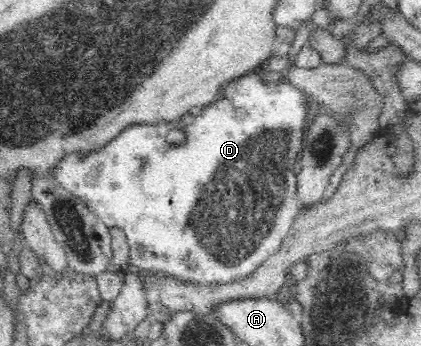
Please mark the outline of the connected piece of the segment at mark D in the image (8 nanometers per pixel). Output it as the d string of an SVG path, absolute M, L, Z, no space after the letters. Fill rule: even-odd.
M251 71L227 84L219 98L204 106L200 114L191 115L187 112L172 122L130 125L96 152L88 154L75 152L66 155L52 171L52 178L69 193L84 201L107 227L119 228L126 234L127 244L130 247L129 267L146 273L170 274L181 281L189 281L193 284L231 283L251 275L260 263L277 251L283 239L291 231L293 222L302 208L297 195L297 174L293 171L293 165L299 161L304 146L303 127L307 117L305 99L305 91L291 85L287 79L279 83L265 83L259 78L259 71ZM171 129L181 129L185 134L184 142L174 146L168 143L165 137Z

